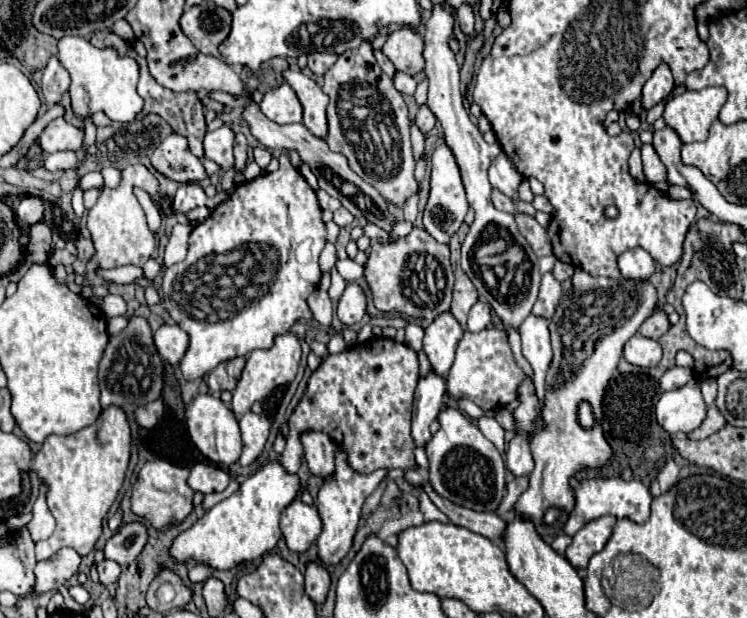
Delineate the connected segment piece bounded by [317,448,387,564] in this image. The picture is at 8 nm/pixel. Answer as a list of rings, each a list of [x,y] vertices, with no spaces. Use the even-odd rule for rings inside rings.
[[[337,448],[335,452],[335,470],[325,476],[323,486],[319,488],[319,504],[317,512],[323,522],[323,532],[317,538],[317,548],[319,548],[319,560],[323,564],[337,564],[345,558],[353,544],[353,536],[359,524],[359,514],[363,508],[365,498],[379,486],[379,482],[385,478],[387,470],[375,470],[371,474],[359,474],[347,464],[347,452]]]

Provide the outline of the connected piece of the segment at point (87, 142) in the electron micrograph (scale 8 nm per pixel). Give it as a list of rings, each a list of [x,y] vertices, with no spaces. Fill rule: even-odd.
[[[91,117],[84,119],[83,124],[85,137],[82,147],[85,149],[85,151],[87,151],[87,148],[89,148],[89,146],[95,144],[97,128],[94,125]]]

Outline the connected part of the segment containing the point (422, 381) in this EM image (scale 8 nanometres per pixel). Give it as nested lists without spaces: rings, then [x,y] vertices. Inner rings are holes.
[[[433,368],[429,370],[427,376],[419,378],[417,390],[415,390],[415,400],[413,400],[413,440],[417,446],[427,444],[431,438],[429,426],[437,418],[437,412],[443,406],[443,394],[447,392],[443,376],[439,376]]]

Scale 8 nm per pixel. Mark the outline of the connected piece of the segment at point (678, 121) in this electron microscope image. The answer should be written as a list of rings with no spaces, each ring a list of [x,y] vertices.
[[[703,88],[699,92],[685,90],[675,94],[663,110],[663,120],[673,128],[683,144],[707,140],[709,126],[717,120],[721,106],[727,100],[725,88]]]

